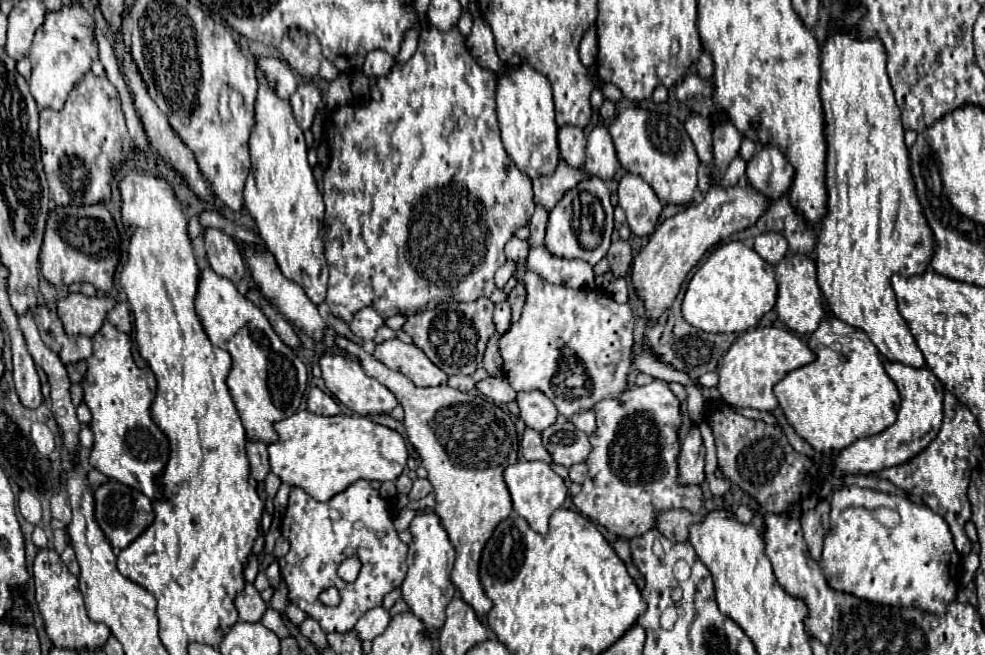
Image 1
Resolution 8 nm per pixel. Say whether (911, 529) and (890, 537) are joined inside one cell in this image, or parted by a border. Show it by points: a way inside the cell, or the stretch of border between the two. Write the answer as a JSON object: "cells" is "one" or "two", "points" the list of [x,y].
{"cells":"one","points":[[900,537]]}

